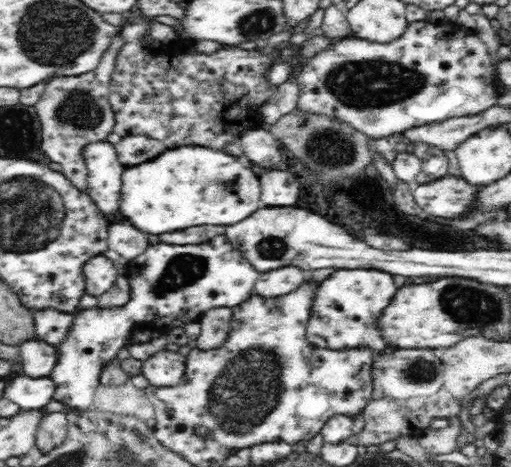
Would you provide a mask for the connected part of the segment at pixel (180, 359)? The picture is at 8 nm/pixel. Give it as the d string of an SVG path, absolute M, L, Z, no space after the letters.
M162 350L144 360L141 374L148 379L150 385L158 387L174 387L180 383L185 374L186 356Z

